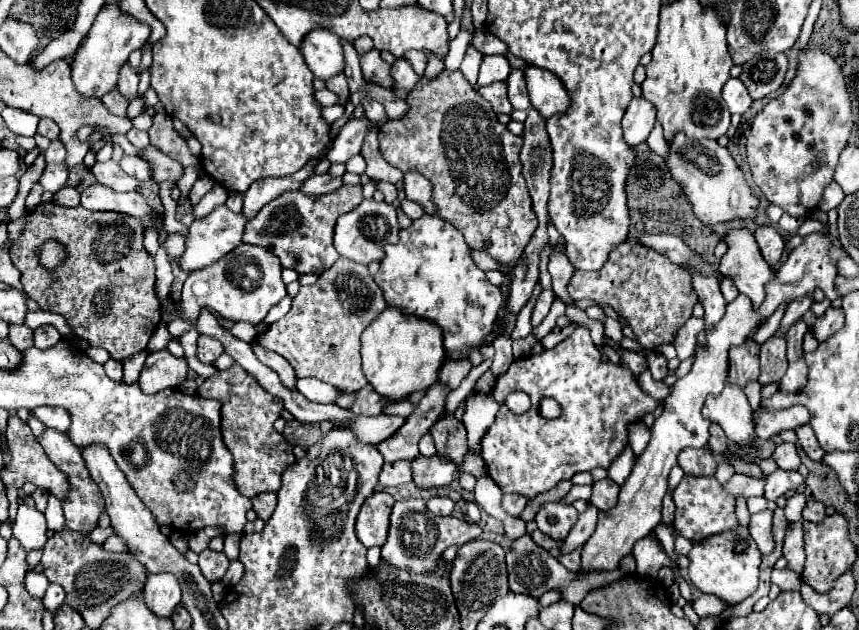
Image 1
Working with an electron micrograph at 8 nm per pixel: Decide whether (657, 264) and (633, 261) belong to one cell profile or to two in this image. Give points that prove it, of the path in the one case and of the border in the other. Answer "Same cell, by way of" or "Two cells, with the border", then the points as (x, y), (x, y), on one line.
Same cell, by way of (644, 261)

